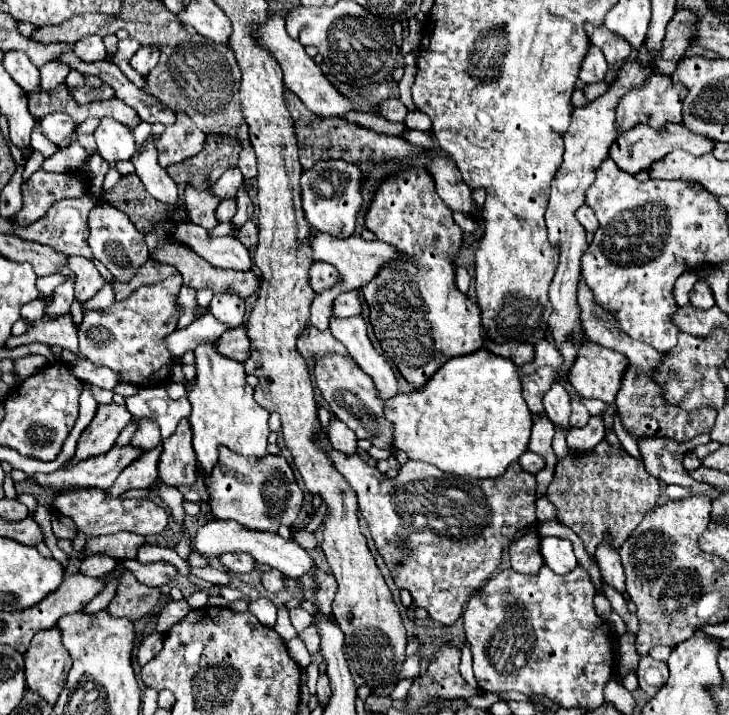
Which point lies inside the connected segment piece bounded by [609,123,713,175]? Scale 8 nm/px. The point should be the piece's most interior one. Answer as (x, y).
(635, 150)

